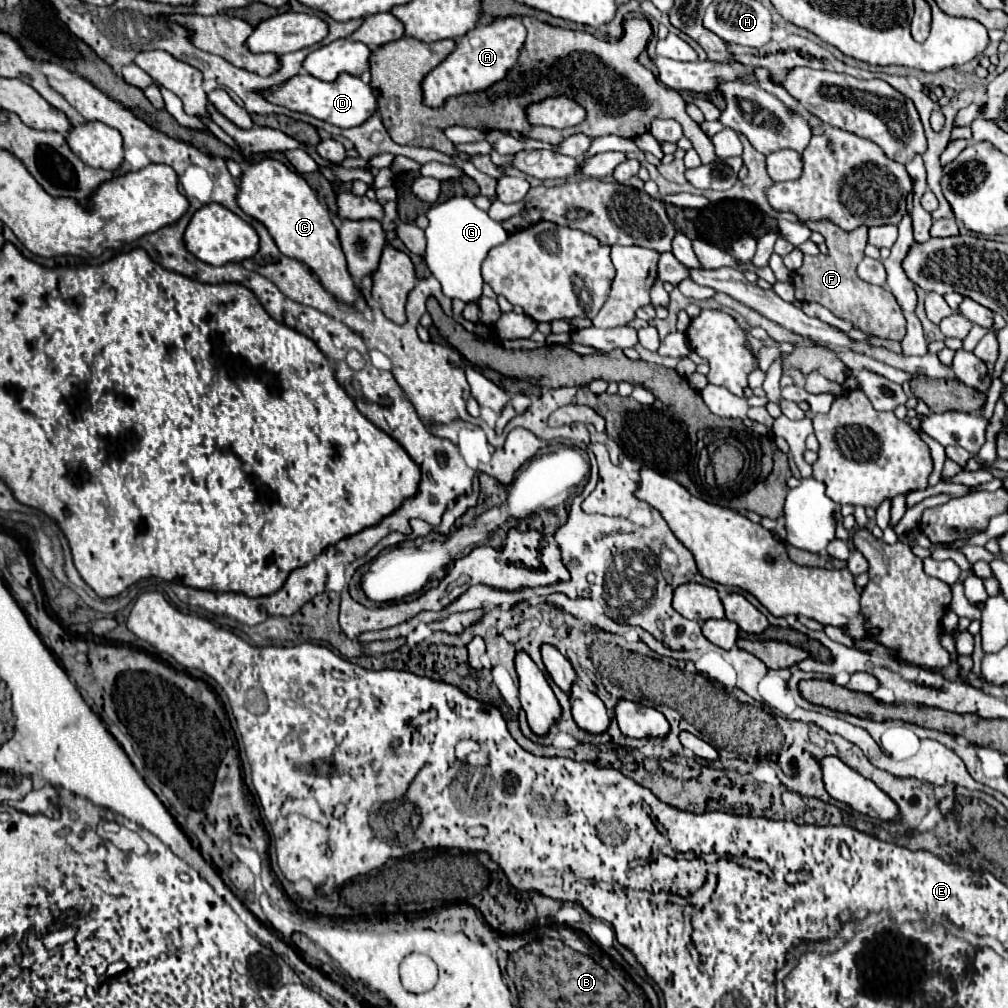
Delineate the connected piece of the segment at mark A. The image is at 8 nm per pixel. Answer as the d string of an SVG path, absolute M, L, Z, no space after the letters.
M506 17L496 19L494 23L486 27L476 27L468 31L468 35L456 39L456 49L440 63L434 71L430 71L422 83L424 91L424 103L428 107L440 107L446 99L464 95L464 93L476 93L482 89L488 89L492 83L500 81L512 63L516 63L520 47L524 45L524 25L518 17Z

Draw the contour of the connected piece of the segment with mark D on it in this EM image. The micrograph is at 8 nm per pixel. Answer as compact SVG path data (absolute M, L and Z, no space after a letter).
M296 75L292 79L288 79L288 83L274 87L270 93L266 93L266 97L292 111L308 113L308 115L322 119L326 123L332 123L336 127L350 129L350 127L358 127L358 125L366 123L368 117L374 115L374 111L378 109L380 93L376 89L372 89L370 83L366 83L354 75L340 75L336 81L320 81L312 75Z

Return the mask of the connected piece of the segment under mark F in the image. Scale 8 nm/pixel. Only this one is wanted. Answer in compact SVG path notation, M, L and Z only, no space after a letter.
M806 223L812 231L820 231L828 243L828 255L804 255L804 263L794 271L794 287L798 301L816 301L830 309L834 315L848 319L856 329L880 339L900 341L906 335L906 319L896 297L884 287L870 285L856 275L856 265L864 259L868 229L858 227L852 233L840 231L832 223Z

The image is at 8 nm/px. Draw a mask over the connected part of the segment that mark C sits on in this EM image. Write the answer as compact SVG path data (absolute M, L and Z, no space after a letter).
M274 159L250 163L240 175L236 201L246 215L266 225L278 249L286 257L308 265L320 279L320 283L326 287L326 291L330 291L336 299L344 303L354 303L358 299L360 293L352 275L348 273L346 257L342 253L338 231L332 225L328 207L318 201L318 195L312 191L304 177Z

